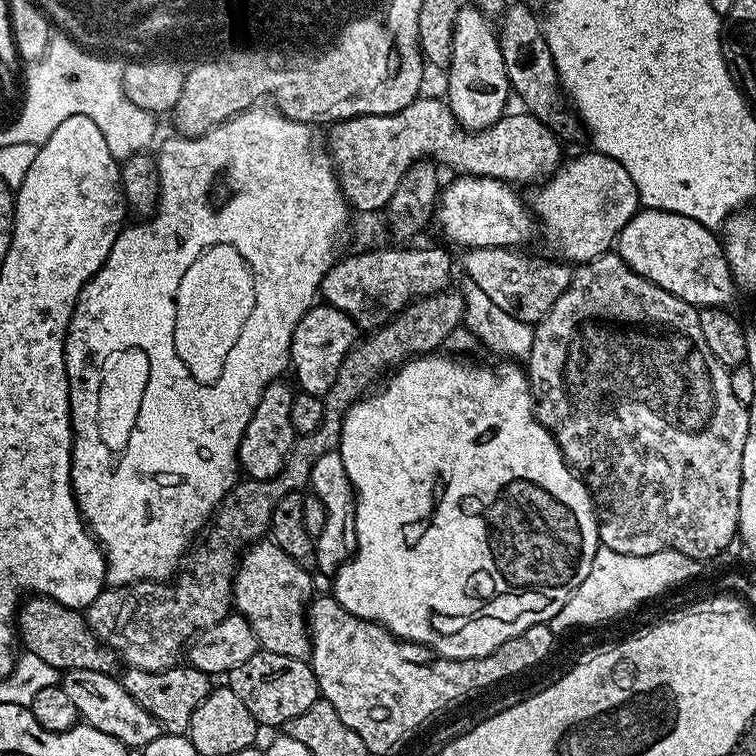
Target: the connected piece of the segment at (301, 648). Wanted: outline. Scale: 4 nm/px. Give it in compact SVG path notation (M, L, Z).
M271 538L248 545L239 557L232 582L234 608L248 619L263 651L286 654L299 660L311 653L312 638L308 635L306 613L314 591L308 570L290 558L290 554L286 554Z

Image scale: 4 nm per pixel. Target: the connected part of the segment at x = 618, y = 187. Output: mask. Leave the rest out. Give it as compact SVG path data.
M587 151L573 160L565 159L535 189L536 197L530 200L531 211L541 225L548 224L549 230L556 235L556 240L564 251L563 259L568 262L583 262L604 255L617 243L620 231L641 207L634 178L630 178L626 166L614 158L603 156L601 152Z

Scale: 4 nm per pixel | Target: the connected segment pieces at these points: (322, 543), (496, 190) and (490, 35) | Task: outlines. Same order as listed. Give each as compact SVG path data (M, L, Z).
M339 451L327 452L314 462L314 470L308 479L311 495L322 502L326 510L326 526L322 526L322 534L315 537L316 555L314 564L328 574L349 560L356 550L356 493L352 491L352 483L346 474L346 466L342 466Z
M457 175L456 180L443 185L442 191L438 196L438 203L434 208L434 216L440 219L440 232L449 240L449 245L457 244L460 250L469 248L479 248L485 243L484 236L496 236L490 240L491 247L494 248L514 248L519 249L524 243L535 234L538 229L537 221L530 211L529 205L520 201L520 196L515 187L504 183L503 180L495 180L489 176L466 176Z
M474 4L460 8L451 38L451 62L446 69L446 103L456 120L468 131L489 128L507 111L511 84L502 58L499 35L489 15Z

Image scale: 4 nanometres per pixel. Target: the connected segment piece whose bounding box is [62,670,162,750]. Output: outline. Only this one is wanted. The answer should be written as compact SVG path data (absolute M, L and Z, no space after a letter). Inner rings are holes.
M98 670L65 671L62 687L70 697L70 702L74 702L74 706L80 711L83 723L102 730L102 734L110 734L110 738L129 750L143 750L150 742L154 742L154 738L162 735L158 718L154 718L140 706L115 675Z

